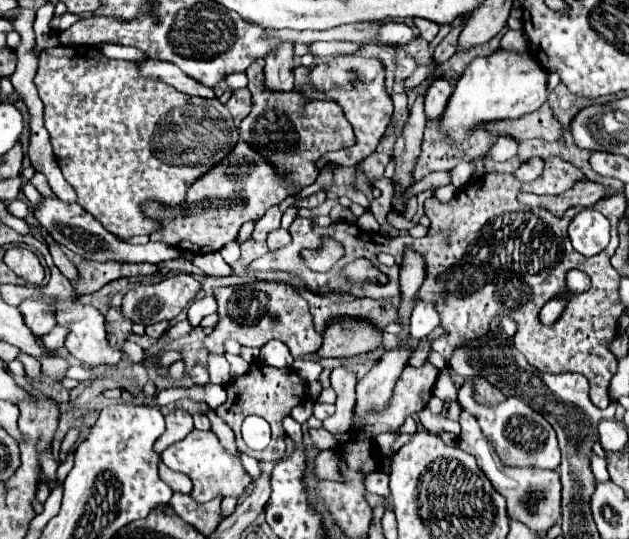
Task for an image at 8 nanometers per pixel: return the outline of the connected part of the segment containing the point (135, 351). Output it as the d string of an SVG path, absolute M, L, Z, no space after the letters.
M128 339L124 345L122 345L122 351L124 355L128 355L134 363L144 363L144 349L134 341L134 339Z

